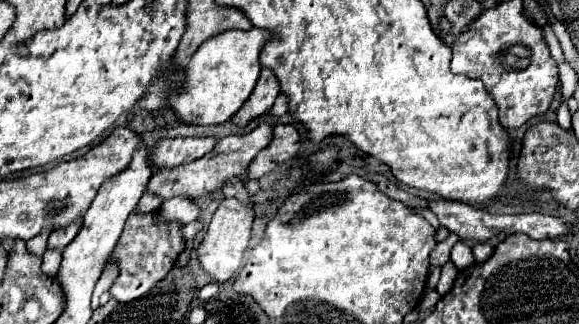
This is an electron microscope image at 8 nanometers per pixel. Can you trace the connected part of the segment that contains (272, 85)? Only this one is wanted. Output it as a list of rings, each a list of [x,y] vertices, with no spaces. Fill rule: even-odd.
[[[261,68],[261,76],[257,80],[255,90],[251,92],[245,106],[241,106],[241,110],[237,110],[237,114],[231,118],[231,122],[237,126],[245,126],[253,118],[265,114],[273,106],[279,92],[281,92],[281,86],[279,86],[279,80],[273,74],[273,70]]]

